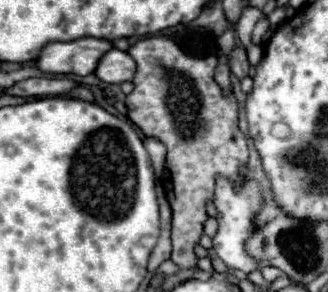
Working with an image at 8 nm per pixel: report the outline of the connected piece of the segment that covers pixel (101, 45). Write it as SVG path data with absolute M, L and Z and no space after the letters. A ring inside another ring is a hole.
M82 37L68 43L48 43L36 61L44 73L72 73L90 75L98 67L98 61L112 49L108 39Z

